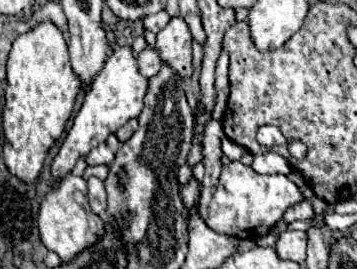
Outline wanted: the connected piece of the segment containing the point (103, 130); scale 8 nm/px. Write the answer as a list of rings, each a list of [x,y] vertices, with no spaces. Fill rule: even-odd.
[[[130,46],[118,48],[114,50],[104,68],[98,72],[98,76],[92,80],[84,104],[80,108],[80,112],[74,118],[74,124],[70,128],[70,132],[66,134],[56,158],[52,160],[50,172],[54,176],[54,186],[58,186],[62,182],[62,178],[74,168],[76,160],[80,156],[86,156],[92,148],[96,148],[100,142],[104,142],[108,138],[108,134],[114,134],[120,126],[124,126],[128,120],[138,118],[144,106],[144,94],[148,90],[148,80],[138,72],[138,64],[136,64],[136,54],[132,52]]]

